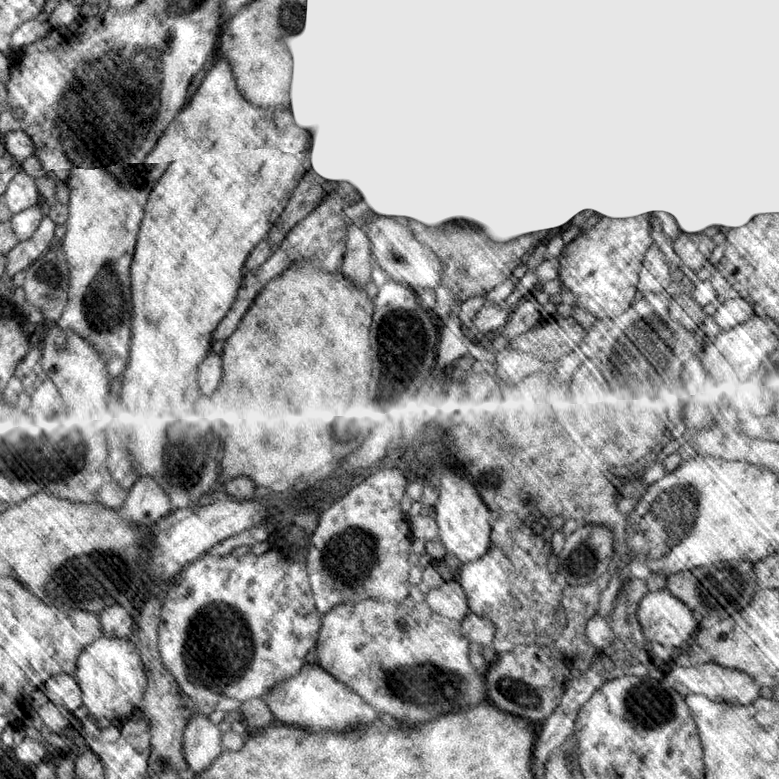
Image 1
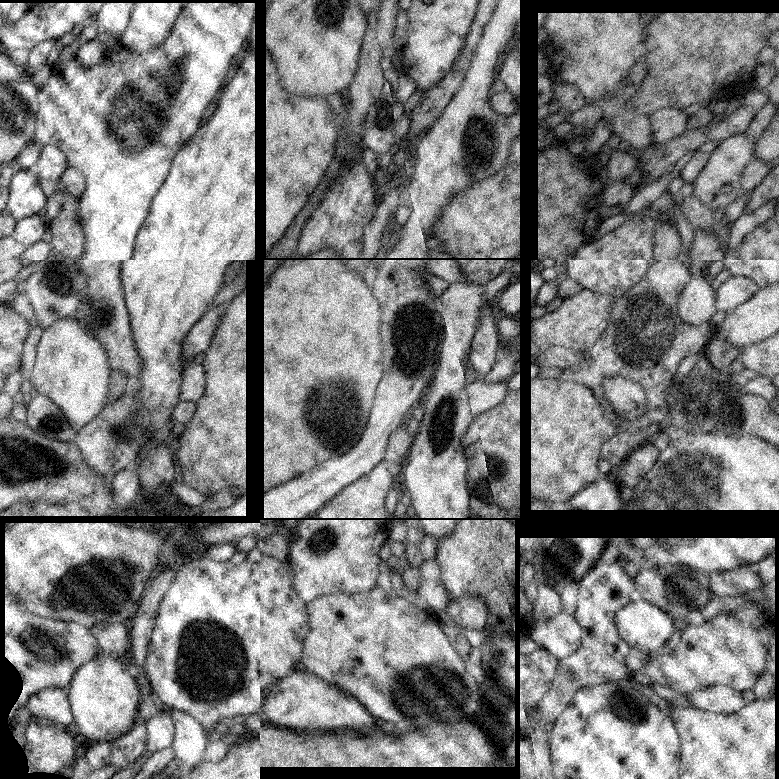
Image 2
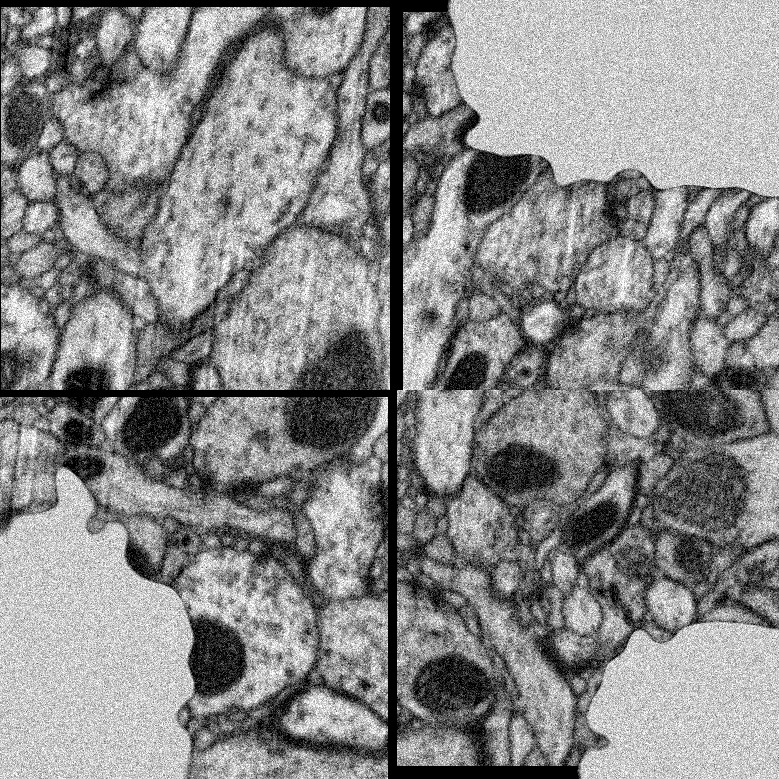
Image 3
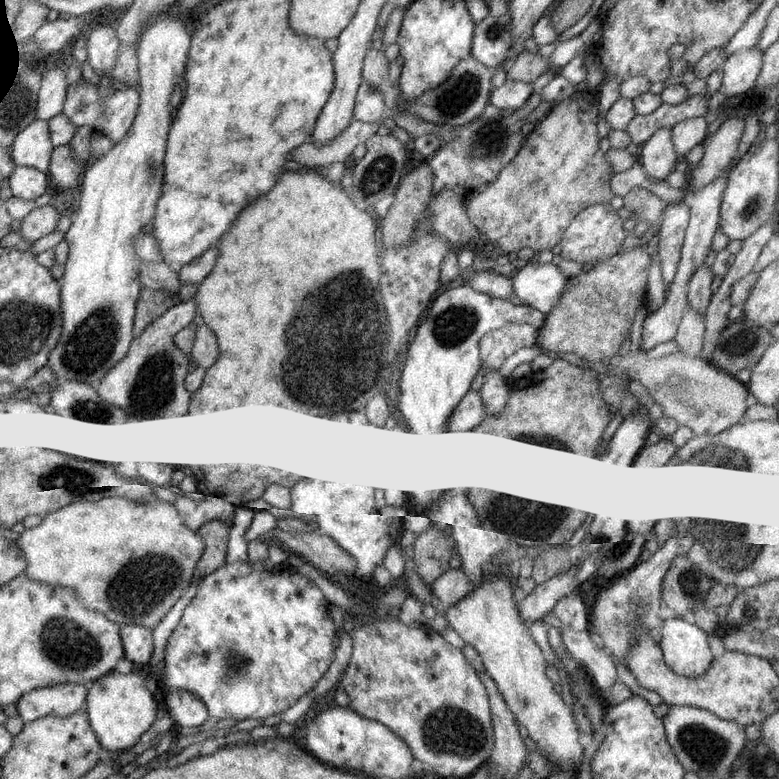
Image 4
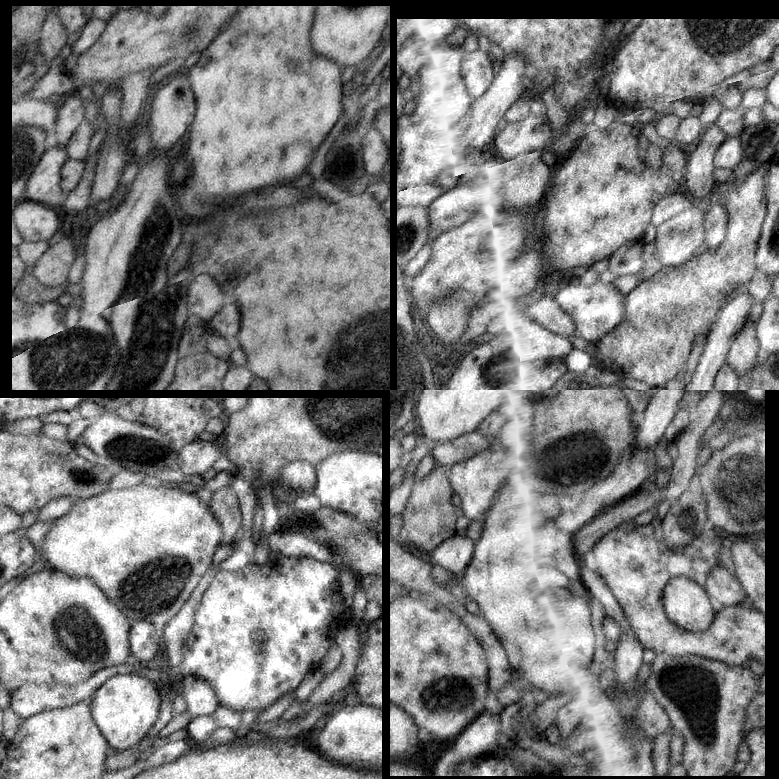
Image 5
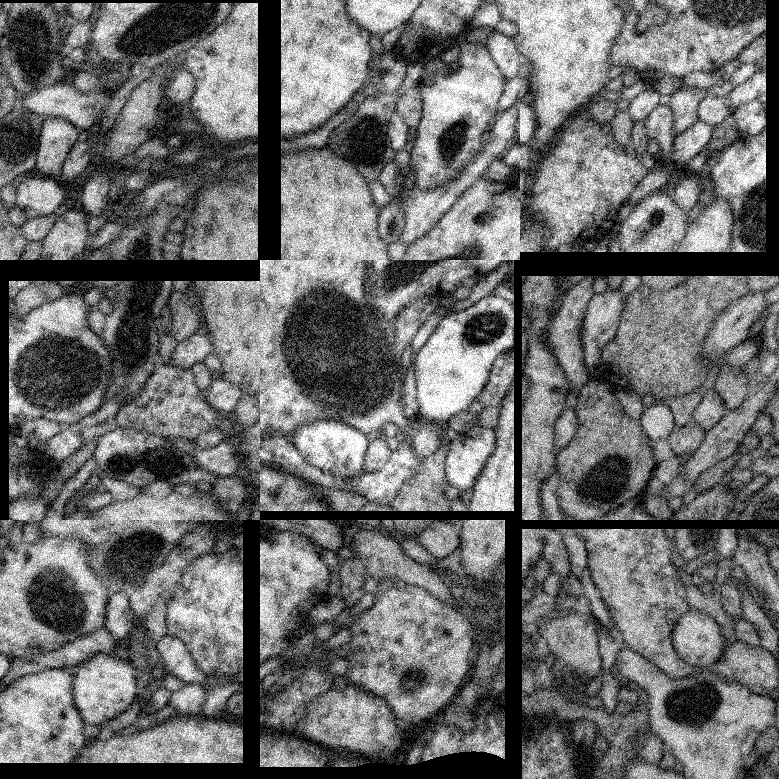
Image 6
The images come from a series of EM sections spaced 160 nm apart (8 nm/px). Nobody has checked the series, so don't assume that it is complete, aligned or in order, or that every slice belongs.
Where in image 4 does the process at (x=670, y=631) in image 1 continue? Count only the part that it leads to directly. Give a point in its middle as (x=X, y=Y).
(x=685, y=649)

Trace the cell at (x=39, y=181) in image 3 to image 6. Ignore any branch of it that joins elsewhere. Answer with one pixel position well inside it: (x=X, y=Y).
(x=58, y=135)

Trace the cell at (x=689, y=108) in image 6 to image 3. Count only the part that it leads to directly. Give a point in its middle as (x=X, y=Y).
(x=672, y=201)

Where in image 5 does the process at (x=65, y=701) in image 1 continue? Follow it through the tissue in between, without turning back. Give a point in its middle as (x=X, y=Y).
(x=28, y=700)

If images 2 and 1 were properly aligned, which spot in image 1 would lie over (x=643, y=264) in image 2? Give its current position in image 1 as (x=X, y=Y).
(x=638, y=285)

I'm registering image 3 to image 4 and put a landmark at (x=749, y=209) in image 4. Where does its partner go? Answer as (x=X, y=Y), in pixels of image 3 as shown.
(x=772, y=245)

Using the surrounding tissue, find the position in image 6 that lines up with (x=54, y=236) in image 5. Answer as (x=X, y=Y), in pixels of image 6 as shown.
(x=55, y=215)

